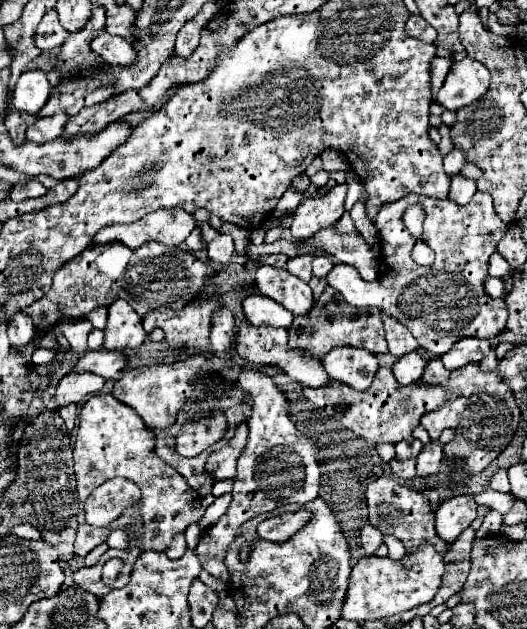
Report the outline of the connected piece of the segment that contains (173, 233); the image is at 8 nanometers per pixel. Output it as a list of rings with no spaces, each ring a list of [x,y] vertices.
[[[162,208],[158,212],[146,214],[140,222],[128,224],[128,226],[106,226],[102,228],[94,244],[106,244],[106,242],[122,242],[128,248],[138,248],[148,240],[158,240],[164,246],[178,246],[186,240],[186,236],[194,230],[196,220],[186,210],[168,210]]]

